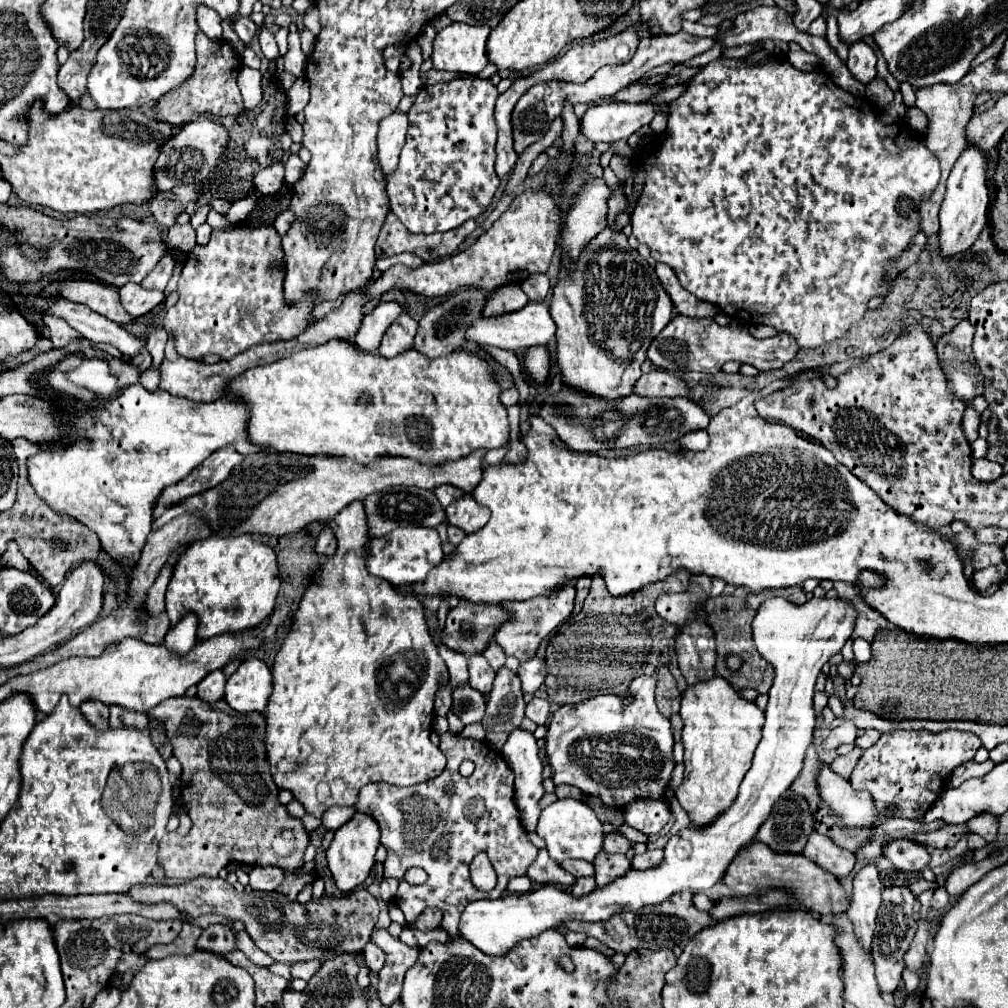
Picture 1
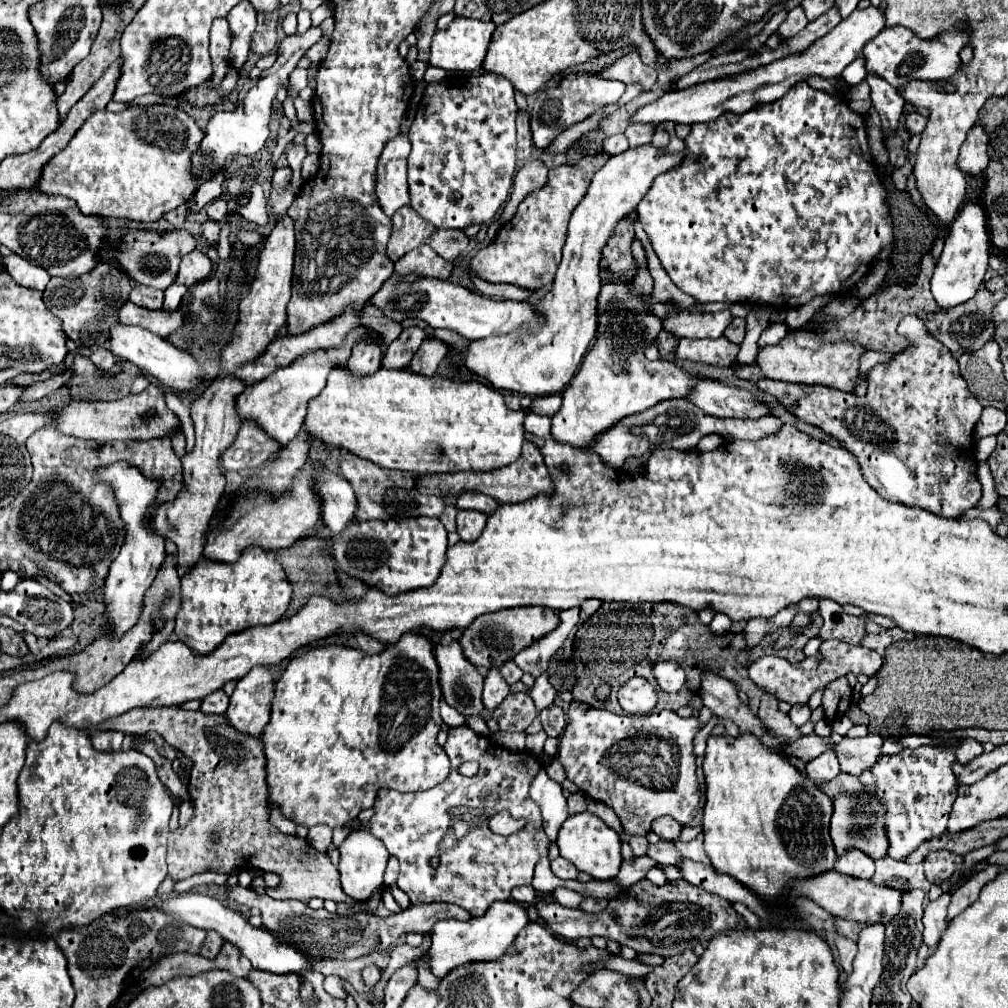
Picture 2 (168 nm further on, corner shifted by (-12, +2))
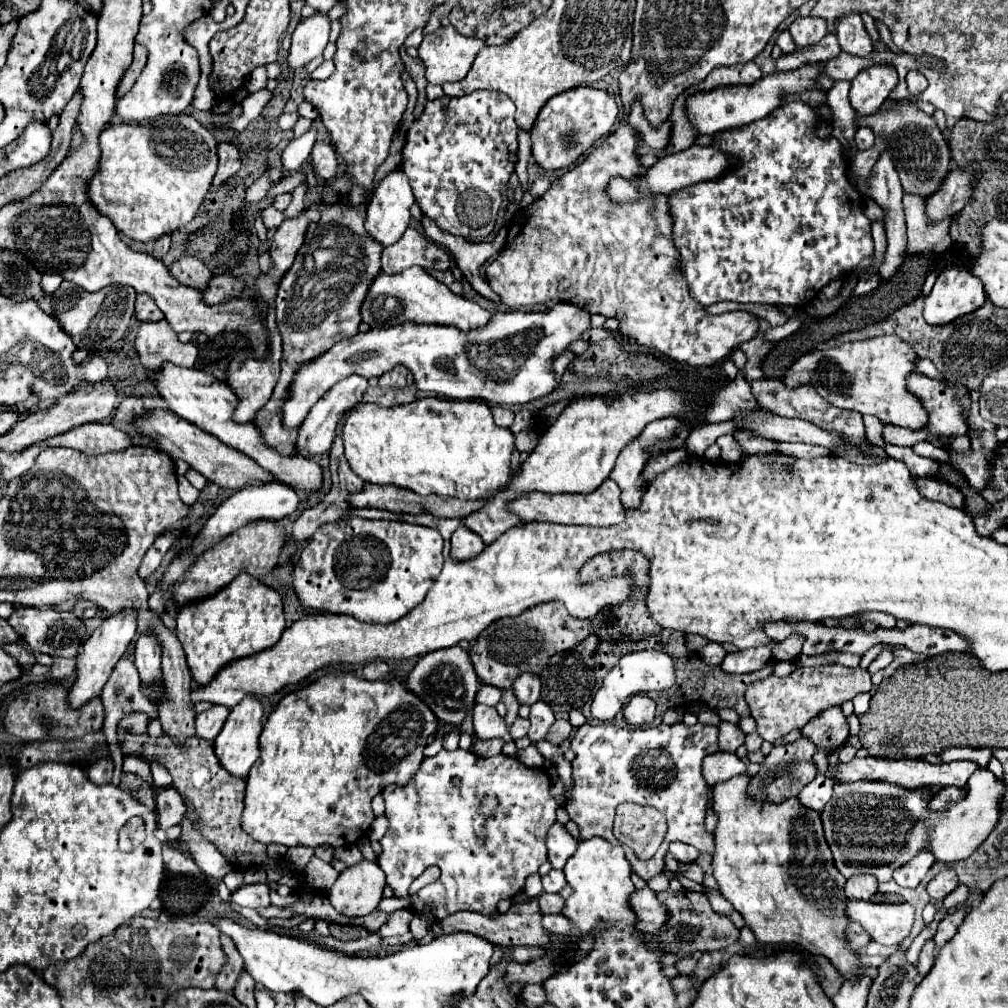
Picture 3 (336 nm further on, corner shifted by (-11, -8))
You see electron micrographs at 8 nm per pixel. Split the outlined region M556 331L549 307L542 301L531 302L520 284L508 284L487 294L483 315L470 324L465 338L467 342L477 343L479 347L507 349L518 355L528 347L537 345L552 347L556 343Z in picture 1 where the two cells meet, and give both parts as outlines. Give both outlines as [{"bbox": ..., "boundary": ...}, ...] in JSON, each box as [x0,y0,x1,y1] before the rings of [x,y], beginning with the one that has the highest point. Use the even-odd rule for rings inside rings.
[{"bbox":[483,284,529,317],"boundary":[[[508,284],[487,294],[483,314],[486,317],[494,317],[503,313],[518,311],[529,301],[529,297],[522,290],[520,284]]]},{"bbox":[465,301,557,355],"boundary":[[[529,301],[518,311],[503,313],[494,317],[486,317],[484,314],[479,316],[466,330],[465,338],[467,342],[477,343],[479,347],[490,346],[507,349],[518,355],[520,351],[528,347],[537,345],[552,347],[556,343],[556,331],[557,328],[551,317],[549,307],[542,301]]]}]

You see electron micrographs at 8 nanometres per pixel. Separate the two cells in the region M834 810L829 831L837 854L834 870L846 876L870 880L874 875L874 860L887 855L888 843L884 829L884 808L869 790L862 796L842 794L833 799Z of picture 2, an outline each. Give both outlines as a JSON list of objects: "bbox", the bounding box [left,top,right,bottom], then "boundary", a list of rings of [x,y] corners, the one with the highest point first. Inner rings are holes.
[{"bbox":[829,790,888,860],"boundary":[[[869,790],[862,796],[842,794],[833,799],[834,810],[829,825],[829,831],[837,854],[845,848],[855,847],[867,853],[873,860],[887,855],[888,843],[884,829],[884,808],[871,795]]]},{"bbox":[833,847,874,880],"boundary":[[[850,847],[835,855],[833,868],[846,876],[870,880],[874,875],[874,865],[874,860],[867,853]]]}]

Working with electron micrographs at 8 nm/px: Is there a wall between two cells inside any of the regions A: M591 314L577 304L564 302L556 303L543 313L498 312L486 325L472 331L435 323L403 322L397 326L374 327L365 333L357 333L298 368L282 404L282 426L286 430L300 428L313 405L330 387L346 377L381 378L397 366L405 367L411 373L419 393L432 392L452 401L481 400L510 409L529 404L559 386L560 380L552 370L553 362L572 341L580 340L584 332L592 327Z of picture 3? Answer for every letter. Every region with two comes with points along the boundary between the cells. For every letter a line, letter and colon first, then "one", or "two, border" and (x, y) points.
A: one

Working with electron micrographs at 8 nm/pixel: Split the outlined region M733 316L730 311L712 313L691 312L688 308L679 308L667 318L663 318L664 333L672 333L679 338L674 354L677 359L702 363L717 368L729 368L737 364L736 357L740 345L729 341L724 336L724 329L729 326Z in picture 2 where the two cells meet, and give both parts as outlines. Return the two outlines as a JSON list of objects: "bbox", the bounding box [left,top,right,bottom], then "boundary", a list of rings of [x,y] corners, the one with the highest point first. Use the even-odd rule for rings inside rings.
[{"bbox":[663,308,732,339],"boundary":[[[679,308],[672,316],[663,318],[664,333],[672,333],[678,338],[717,339],[725,333],[732,318],[728,310],[705,313]]]},{"bbox":[674,334,740,368],"boundary":[[[724,334],[717,339],[679,338],[674,354],[677,359],[702,363],[717,368],[729,368],[737,364],[740,345],[726,339]]]}]

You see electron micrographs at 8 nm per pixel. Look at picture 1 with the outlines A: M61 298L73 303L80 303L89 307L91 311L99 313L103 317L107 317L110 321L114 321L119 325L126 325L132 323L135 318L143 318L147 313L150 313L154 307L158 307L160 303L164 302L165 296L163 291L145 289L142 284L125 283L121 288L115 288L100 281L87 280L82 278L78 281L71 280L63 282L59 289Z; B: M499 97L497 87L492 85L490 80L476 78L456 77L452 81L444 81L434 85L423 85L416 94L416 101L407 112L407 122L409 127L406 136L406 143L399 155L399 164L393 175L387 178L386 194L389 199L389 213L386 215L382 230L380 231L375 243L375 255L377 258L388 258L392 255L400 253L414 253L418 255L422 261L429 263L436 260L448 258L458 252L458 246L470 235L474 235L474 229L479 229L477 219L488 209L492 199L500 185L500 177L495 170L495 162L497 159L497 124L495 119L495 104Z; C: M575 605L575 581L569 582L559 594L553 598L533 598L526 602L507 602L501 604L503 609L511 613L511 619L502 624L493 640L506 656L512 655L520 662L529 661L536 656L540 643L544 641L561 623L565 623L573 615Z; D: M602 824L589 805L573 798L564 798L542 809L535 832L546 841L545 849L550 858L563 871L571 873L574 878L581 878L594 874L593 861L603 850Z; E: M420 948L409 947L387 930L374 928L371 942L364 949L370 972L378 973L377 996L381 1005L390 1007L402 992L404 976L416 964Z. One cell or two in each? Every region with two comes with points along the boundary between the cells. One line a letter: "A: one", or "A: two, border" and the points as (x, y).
A: two, border (119, 288), (118, 297), (121, 306), (134, 318)
B: two, border (389, 211), (414, 233), (433, 233), (449, 230), (459, 227), (466, 220), (475, 220)
C: one
D: two, border (557, 862), (569, 858), (578, 858), (592, 863)
E: two, border (371, 942), (384, 954), (384, 960), (378, 972)

